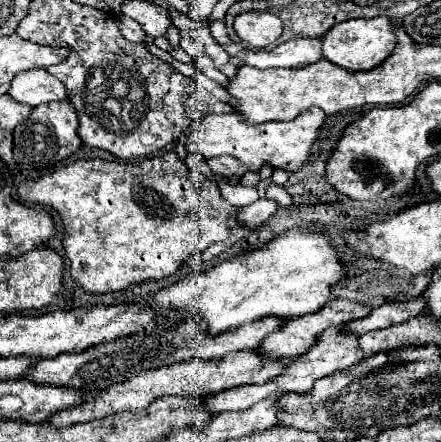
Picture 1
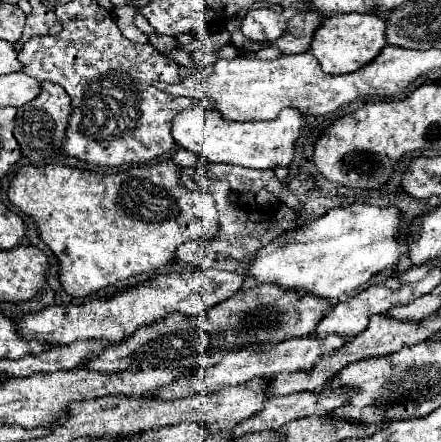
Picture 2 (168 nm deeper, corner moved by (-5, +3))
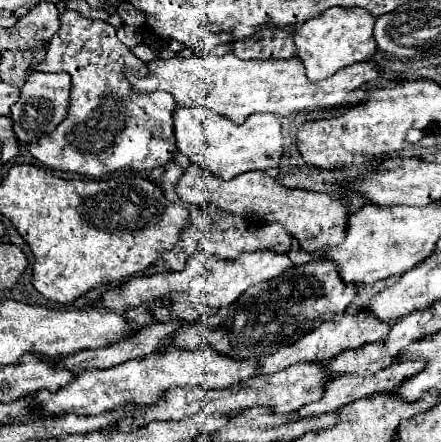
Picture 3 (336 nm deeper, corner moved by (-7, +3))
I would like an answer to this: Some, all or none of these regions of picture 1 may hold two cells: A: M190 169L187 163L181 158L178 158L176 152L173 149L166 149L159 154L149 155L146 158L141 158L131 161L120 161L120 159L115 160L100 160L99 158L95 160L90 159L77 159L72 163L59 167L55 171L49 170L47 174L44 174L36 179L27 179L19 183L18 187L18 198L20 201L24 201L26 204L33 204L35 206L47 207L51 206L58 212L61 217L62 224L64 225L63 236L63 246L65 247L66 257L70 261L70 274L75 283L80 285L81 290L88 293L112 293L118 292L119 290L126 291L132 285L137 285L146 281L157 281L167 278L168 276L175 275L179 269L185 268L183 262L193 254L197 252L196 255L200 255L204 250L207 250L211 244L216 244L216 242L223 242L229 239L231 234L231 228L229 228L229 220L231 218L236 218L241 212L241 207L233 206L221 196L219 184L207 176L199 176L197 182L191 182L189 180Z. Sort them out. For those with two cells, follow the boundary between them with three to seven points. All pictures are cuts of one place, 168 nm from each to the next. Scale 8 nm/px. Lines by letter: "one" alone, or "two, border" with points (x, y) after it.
A: one

